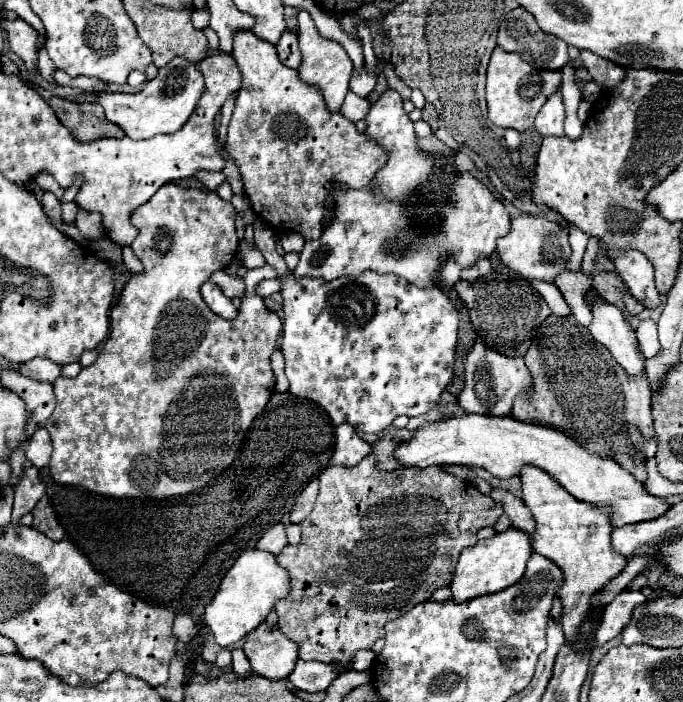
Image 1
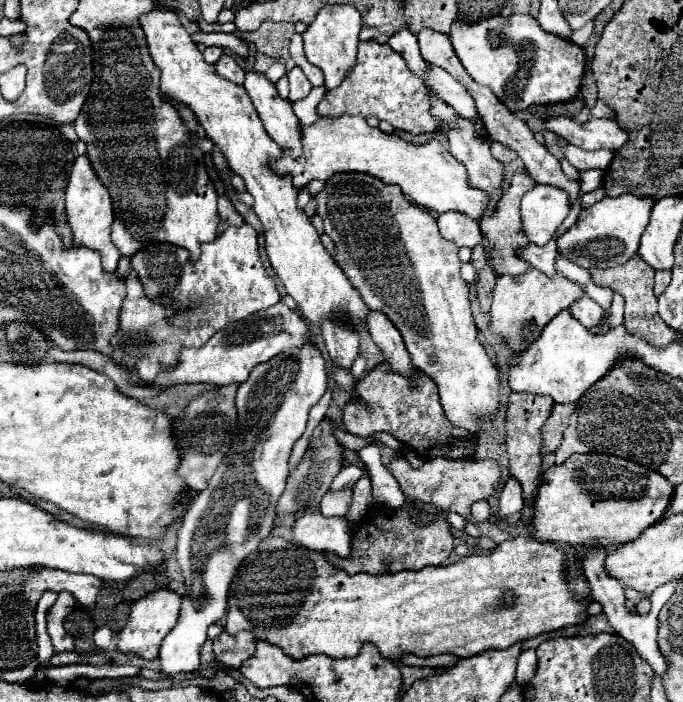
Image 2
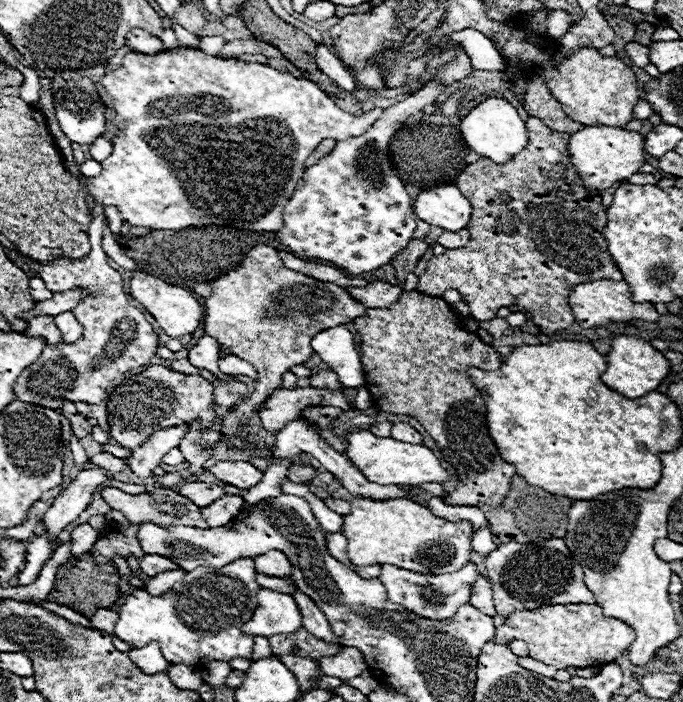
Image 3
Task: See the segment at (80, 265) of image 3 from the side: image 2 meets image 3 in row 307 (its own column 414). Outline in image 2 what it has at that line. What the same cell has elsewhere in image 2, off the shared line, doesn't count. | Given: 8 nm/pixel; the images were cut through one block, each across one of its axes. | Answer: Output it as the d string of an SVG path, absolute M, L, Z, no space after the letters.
M366 40L358 44L356 66L346 74L344 82L328 90L326 96L318 104L320 116L376 116L378 120L390 122L396 130L406 130L412 134L434 132L436 122L428 116L428 98L424 92L424 84L408 72L404 58L388 48L388 44L380 44L376 40Z

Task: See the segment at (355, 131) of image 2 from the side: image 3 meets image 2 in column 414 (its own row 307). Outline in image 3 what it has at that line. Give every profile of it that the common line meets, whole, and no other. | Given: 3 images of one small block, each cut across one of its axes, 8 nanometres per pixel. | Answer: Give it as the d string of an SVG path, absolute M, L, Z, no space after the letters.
M134 272L132 280L130 280L130 296L140 302L158 322L158 326L172 338L178 338L178 336L184 336L184 334L192 334L196 328L200 328L202 324L202 316L204 316L204 310L200 306L200 302L196 300L196 296L186 290L186 288L178 288L178 286L172 286L172 284L166 284L150 274L144 274L144 272Z

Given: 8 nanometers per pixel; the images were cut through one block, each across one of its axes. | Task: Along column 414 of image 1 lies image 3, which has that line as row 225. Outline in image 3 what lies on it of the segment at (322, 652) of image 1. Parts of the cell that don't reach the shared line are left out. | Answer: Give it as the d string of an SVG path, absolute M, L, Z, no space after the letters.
M533 116L526 120L526 130L528 148L518 152L508 164L496 164L488 158L480 158L458 174L456 186L472 204L472 220L468 222L470 242L464 248L446 250L442 256L432 256L428 260L426 272L420 276L418 290L430 296L442 296L450 288L458 290L476 322L488 322L496 318L496 312L502 306L520 306L530 314L532 322L542 328L542 334L554 334L556 330L574 324L574 314L568 306L568 294L578 282L604 280L604 276L608 276L608 280L622 280L622 276L608 254L606 240L602 236L590 236L602 232L606 224L606 210L602 210L600 194L582 186L582 180L570 162L568 134L550 130Z

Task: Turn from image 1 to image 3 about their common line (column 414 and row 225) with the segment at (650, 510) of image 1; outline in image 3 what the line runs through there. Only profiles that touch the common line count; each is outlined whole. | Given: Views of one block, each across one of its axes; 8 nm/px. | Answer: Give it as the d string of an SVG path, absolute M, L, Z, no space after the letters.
M440 184L418 194L414 212L418 220L424 220L430 226L458 232L468 226L472 206L454 184Z

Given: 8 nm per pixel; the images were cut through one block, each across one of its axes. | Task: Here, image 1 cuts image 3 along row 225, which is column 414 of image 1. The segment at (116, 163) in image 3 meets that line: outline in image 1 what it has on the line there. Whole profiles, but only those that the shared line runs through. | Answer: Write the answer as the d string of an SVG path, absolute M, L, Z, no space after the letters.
M386 90L368 110L366 114L366 132L368 138L372 138L380 148L388 152L388 162L380 172L376 174L376 180L366 190L334 190L334 220L330 226L324 228L322 236L318 240L308 240L304 244L304 250L300 254L300 262L294 268L296 278L300 276L312 276L322 280L334 280L340 276L358 276L364 270L376 270L380 274L398 274L406 278L408 282L420 286L420 288L432 288L436 286L436 278L440 274L440 268L448 262L448 256L460 262L462 268L474 266L480 258L490 258L490 254L496 250L496 240L500 236L506 236L512 228L510 214L502 206L502 202L470 172L454 170L450 176L450 184L446 184L446 196L448 200L440 200L438 204L428 204L432 212L436 212L436 218L432 224L418 224L416 216L412 214L414 208L422 206L422 188L432 182L432 178L442 172L444 164L436 164L432 154L422 150L418 146L418 136L414 132L414 122L408 118L408 114L402 108L402 98L394 90Z

